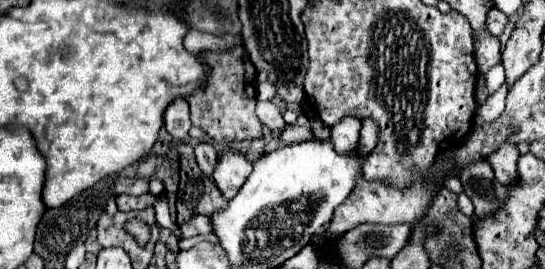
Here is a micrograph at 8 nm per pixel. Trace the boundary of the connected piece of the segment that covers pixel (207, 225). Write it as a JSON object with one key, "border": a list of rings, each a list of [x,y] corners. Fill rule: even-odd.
{"border":[[[193,216],[189,222],[181,226],[183,238],[193,238],[201,234],[211,234],[211,218],[209,216]]]}

